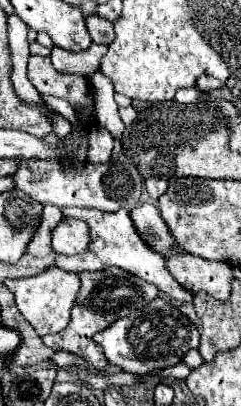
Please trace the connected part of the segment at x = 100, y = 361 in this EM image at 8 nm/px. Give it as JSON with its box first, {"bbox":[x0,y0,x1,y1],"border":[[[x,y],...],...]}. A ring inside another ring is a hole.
{"bbox":[42,268,158,370],"border":[[[106,268],[102,272],[80,272],[78,276],[80,276],[80,290],[78,290],[78,296],[72,308],[70,324],[58,334],[44,336],[42,342],[54,350],[66,350],[66,352],[76,354],[78,358],[86,360],[96,370],[104,370],[108,362],[102,354],[102,348],[92,342],[92,336],[98,330],[104,330],[106,326],[116,322],[118,318],[130,314],[132,310],[152,302],[158,296],[158,288],[122,268]]]}

